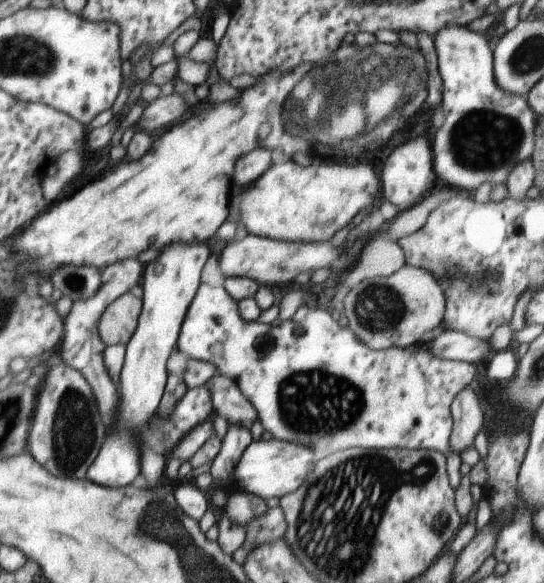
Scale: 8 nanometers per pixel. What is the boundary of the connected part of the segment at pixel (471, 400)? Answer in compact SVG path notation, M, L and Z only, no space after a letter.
M466 386L450 406L450 414L454 419L451 430L450 445L455 454L460 454L469 446L473 446L473 440L482 429L484 422L483 413L479 408L478 396L469 386Z

